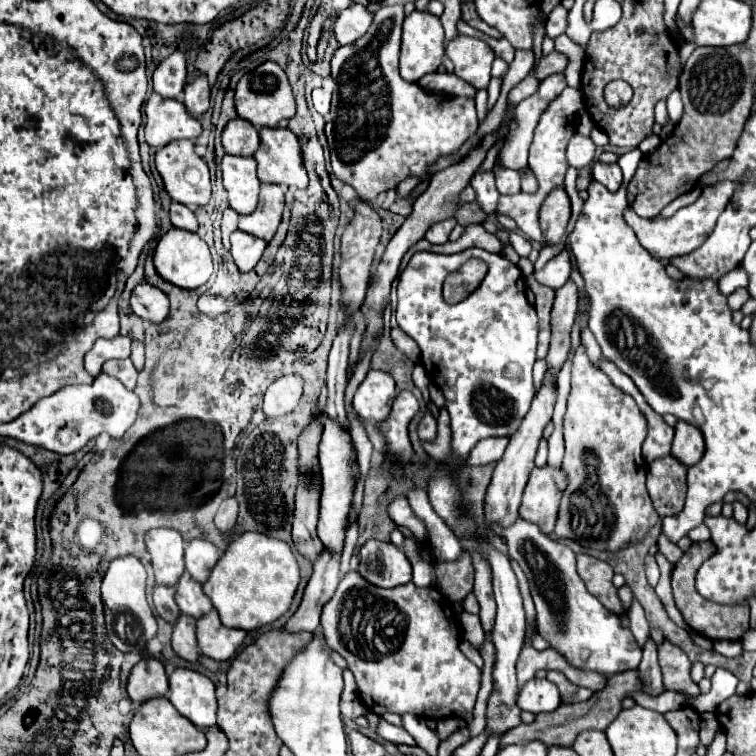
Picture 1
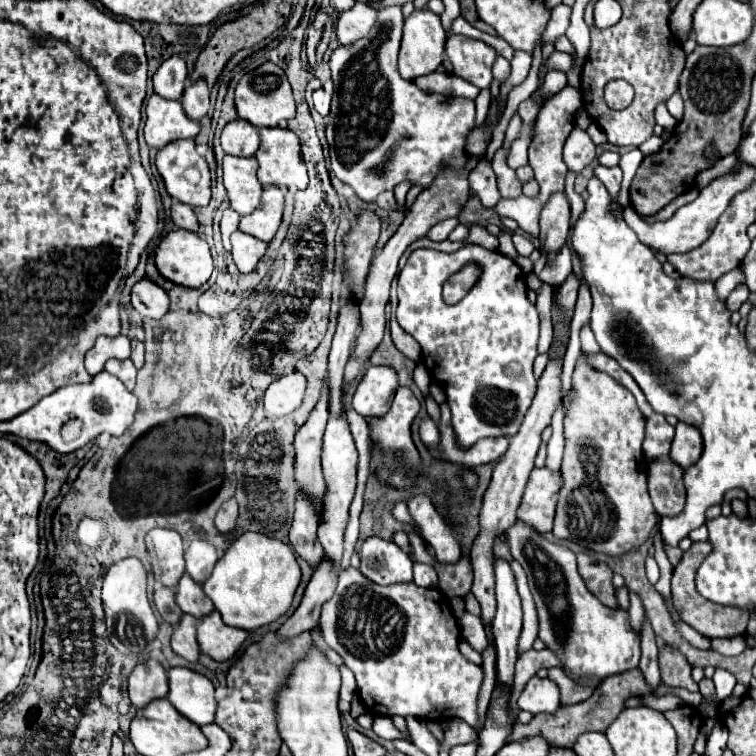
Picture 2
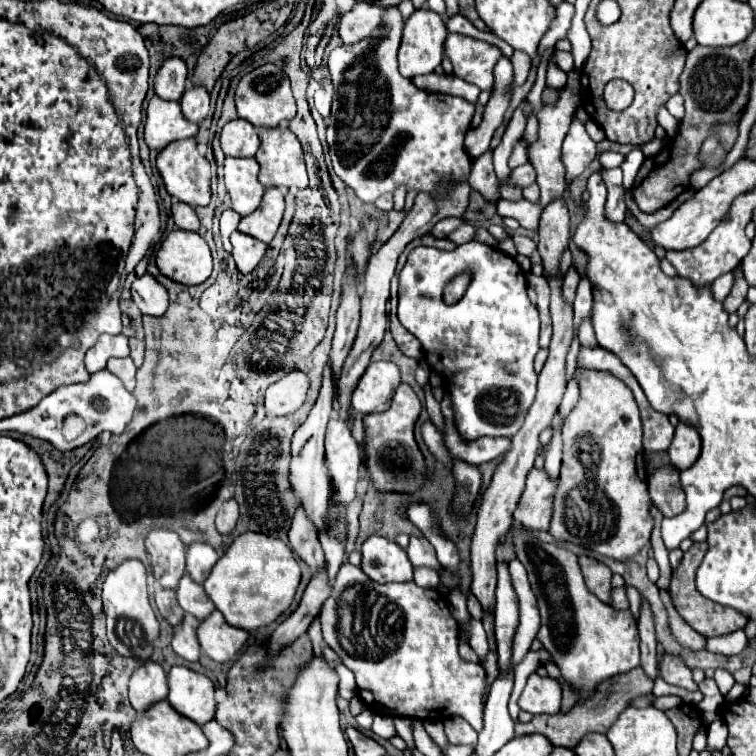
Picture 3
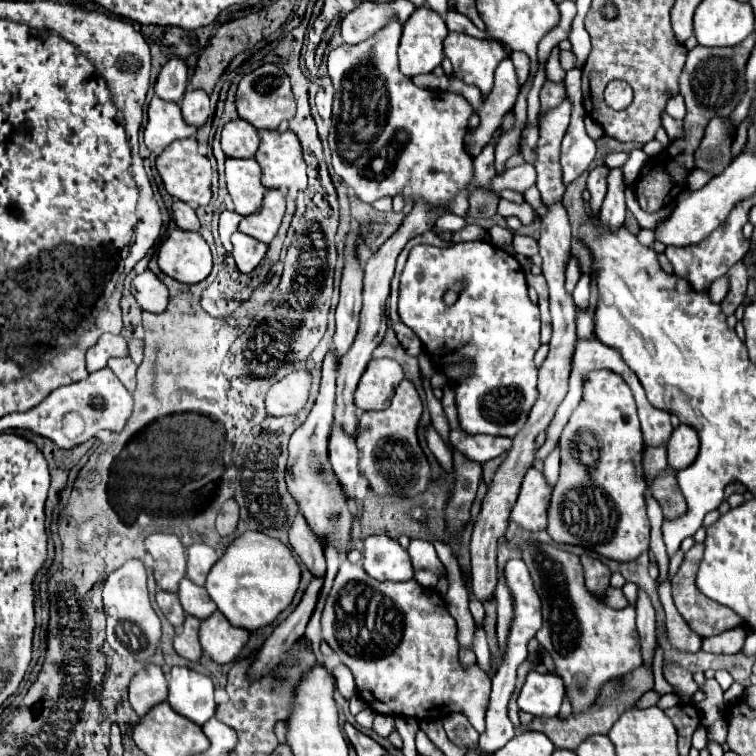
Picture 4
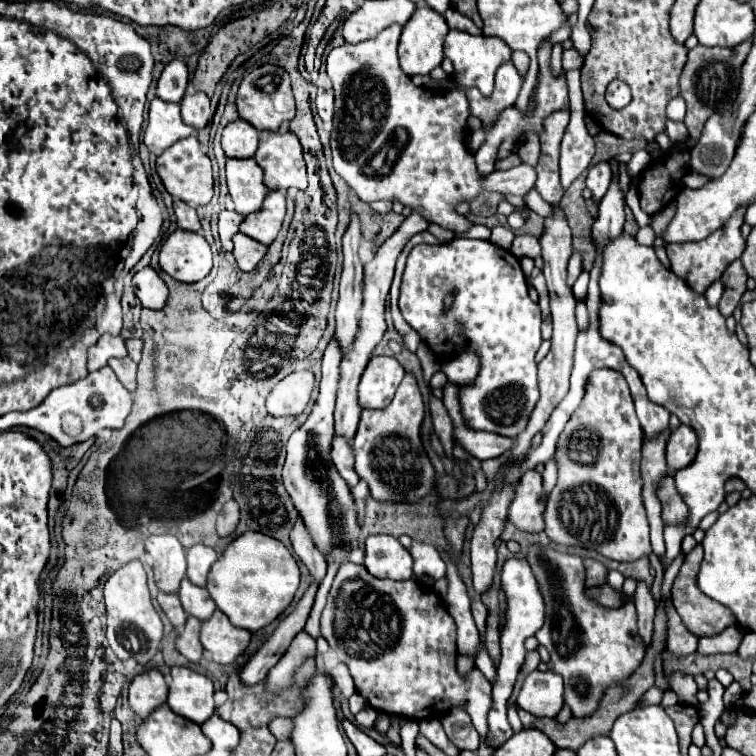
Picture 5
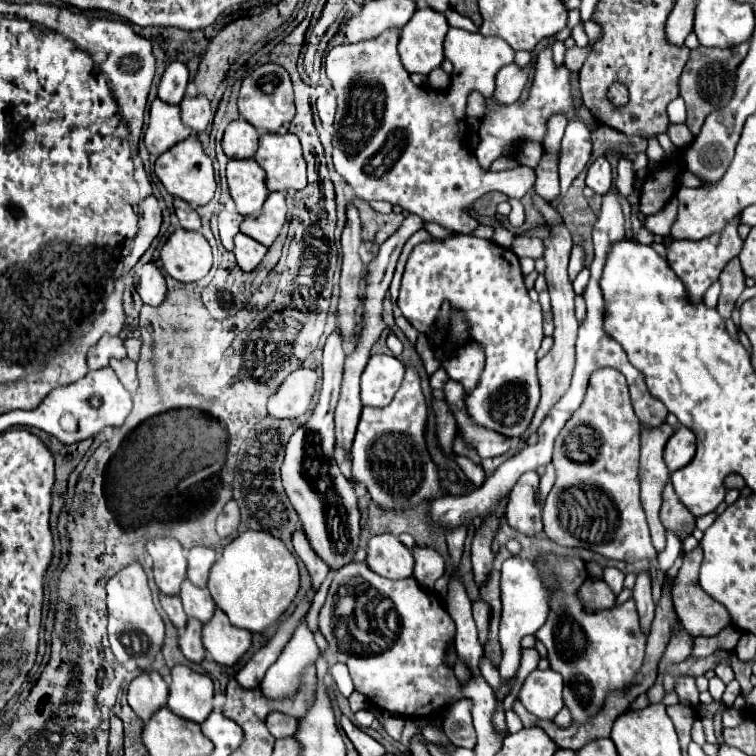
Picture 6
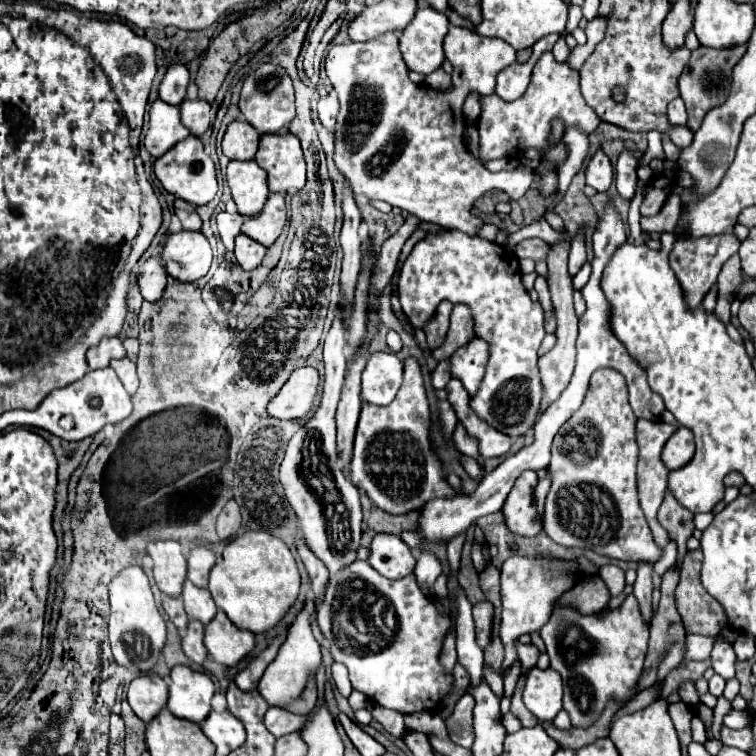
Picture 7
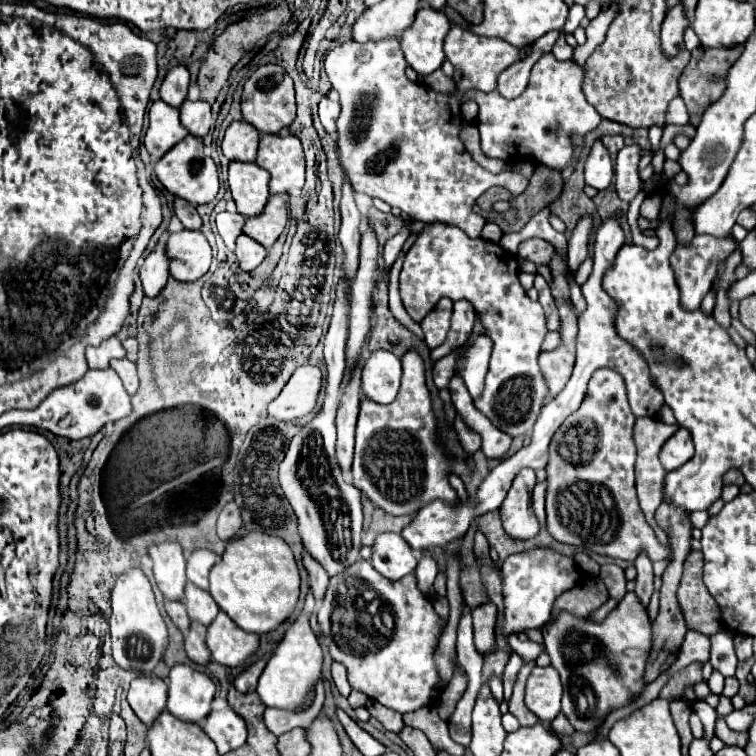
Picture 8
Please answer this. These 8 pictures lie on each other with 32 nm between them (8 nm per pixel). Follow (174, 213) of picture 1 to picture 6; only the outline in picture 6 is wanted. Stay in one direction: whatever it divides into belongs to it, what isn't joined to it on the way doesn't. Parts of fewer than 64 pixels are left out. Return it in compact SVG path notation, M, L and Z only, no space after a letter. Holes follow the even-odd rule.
M176 198L174 200L174 210L176 210L176 216L178 216L180 226L184 230L200 230L200 216L196 214L196 210L188 202Z

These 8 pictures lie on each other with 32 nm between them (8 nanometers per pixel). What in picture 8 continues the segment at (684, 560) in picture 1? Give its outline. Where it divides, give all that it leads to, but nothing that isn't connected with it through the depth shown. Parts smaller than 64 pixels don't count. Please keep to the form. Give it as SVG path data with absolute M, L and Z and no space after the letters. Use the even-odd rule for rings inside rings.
M692 550L686 556L678 600L684 618L688 620L688 628L694 628L706 636L720 630L720 612L716 612L716 602L702 582L702 552Z

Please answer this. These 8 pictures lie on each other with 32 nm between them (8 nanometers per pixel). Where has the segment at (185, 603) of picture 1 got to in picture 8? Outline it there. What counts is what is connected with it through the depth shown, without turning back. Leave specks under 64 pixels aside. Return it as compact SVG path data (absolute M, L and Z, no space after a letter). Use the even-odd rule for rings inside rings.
M192 582L186 584L186 592L184 592L184 602L188 608L188 616L194 622L200 622L204 626L210 626L212 620L218 616L220 608L214 602L214 598L210 596L210 592L196 588Z

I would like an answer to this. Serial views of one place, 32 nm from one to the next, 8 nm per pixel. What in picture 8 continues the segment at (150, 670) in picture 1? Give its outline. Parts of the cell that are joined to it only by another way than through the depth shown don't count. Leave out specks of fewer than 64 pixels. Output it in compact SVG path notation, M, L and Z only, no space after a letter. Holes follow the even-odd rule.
M144 674L132 680L128 690L128 702L134 714L146 726L152 726L156 718L166 710L166 692L168 692L168 686L158 676Z

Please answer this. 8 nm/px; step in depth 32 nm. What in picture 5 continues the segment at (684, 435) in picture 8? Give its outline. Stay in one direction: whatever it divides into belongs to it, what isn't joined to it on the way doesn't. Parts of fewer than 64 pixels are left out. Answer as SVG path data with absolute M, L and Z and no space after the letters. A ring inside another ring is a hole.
M680 426L678 430L674 430L668 438L668 446L666 446L666 462L668 462L668 470L676 472L684 466L688 466L698 450L698 438L692 432L692 428L688 426Z

